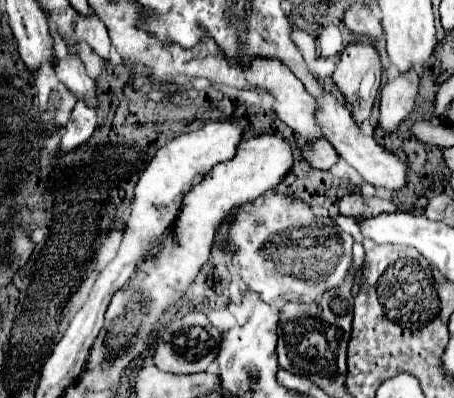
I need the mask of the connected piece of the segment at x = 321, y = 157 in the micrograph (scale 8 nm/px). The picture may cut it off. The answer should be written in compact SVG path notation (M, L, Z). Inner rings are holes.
M298 138L296 144L302 152L302 158L314 168L328 170L338 160L338 154L332 148L332 144L328 144L328 140L316 140L316 144L312 144L312 148L308 148L308 144L304 144L304 138Z

